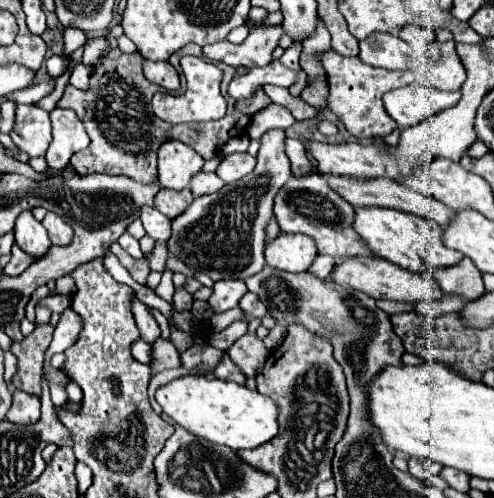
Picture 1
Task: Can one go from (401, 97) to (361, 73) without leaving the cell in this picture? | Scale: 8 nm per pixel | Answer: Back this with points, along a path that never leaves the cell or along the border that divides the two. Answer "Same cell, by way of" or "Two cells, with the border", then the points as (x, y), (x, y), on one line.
Two cells, with the border (397, 128), (397, 122), (392, 120), (392, 117), (384, 108), (383, 97), (390, 90), (410, 84)

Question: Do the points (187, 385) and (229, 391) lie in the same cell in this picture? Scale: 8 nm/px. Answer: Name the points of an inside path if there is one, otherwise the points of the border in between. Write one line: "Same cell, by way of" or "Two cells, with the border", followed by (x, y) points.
Same cell, by way of (227, 395)

